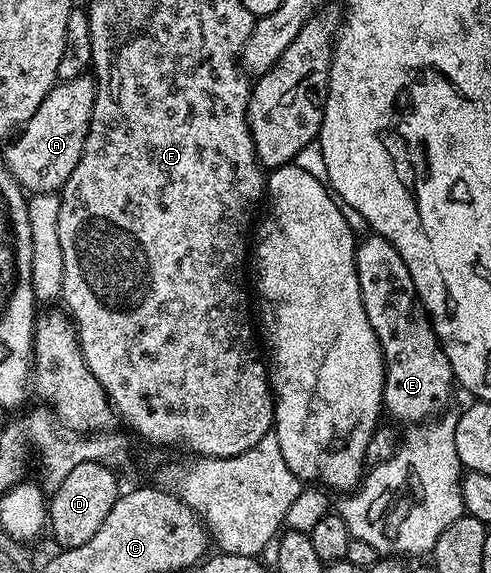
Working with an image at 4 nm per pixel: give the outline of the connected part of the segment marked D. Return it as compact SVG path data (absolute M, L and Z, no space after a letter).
M82 462L76 469L69 471L68 478L49 497L48 532L54 535L59 549L84 546L84 542L88 542L92 534L104 526L104 518L108 518L120 495L118 480L114 476L117 476L115 469L110 468L106 462Z

